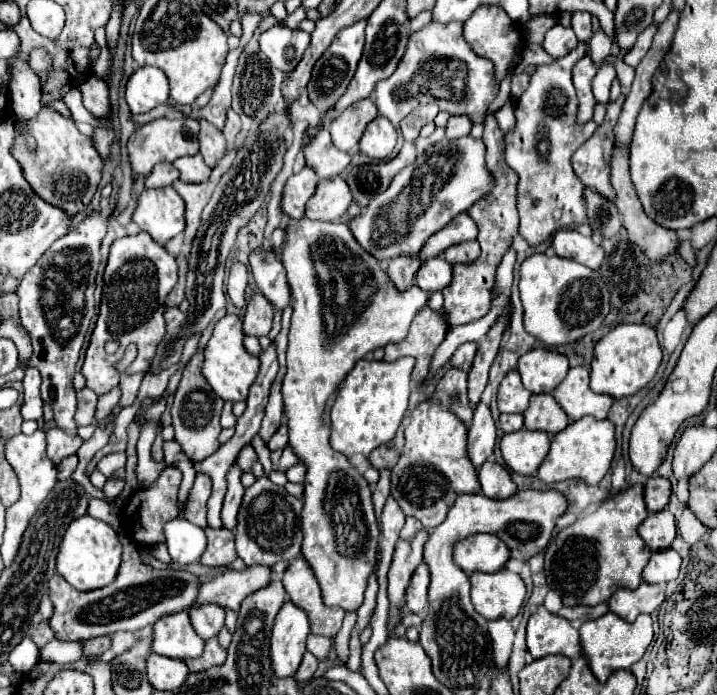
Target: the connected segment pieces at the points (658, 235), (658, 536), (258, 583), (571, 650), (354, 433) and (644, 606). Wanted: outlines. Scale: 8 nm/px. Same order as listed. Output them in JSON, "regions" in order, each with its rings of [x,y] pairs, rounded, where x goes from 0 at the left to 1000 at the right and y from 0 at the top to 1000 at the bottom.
{"regions":[[[[856,210],[856,213],[854,213],[854,227],[851,227],[851,265],[854,265],[856,276],[859,276],[856,294],[859,294],[859,299],[862,299],[865,308],[868,308],[870,328],[876,331],[879,345],[887,348],[887,351],[898,360],[898,365],[901,365],[907,374],[921,377],[921,374],[926,374],[932,365],[937,365],[937,363],[948,354],[948,345],[943,342],[940,334],[934,334],[934,331],[929,331],[929,328],[912,322],[912,319],[898,308],[895,294],[893,294],[893,288],[890,288],[890,282],[887,282],[887,276],[884,276],[884,271],[881,271],[879,253],[876,253],[876,213],[873,213],[873,210]]],[[[932,734],[904,740],[904,745],[890,760],[893,774],[901,780],[907,791],[926,791],[934,788],[937,777],[943,774],[943,751],[940,740]]],[[[349,814],[340,820],[312,820],[310,826],[301,826],[298,832],[285,835],[279,840],[279,852],[273,863],[268,866],[268,872],[279,872],[290,866],[290,869],[301,869],[301,872],[321,875],[329,881],[335,875],[335,866],[346,855],[368,846],[377,835],[379,829],[377,829],[374,814]]],[[[753,872],[736,892],[736,938],[745,947],[784,941],[792,947],[809,944],[809,915],[801,898]]],[[[558,515],[552,521],[502,518],[477,550],[460,590],[463,645],[488,659],[491,653],[513,656],[522,645],[544,636],[569,587],[575,529],[577,529],[575,515]]],[[[895,837],[887,849],[865,846],[848,863],[848,872],[856,883],[873,895],[884,895],[890,883],[909,883],[926,866],[926,849],[918,840]]]]}

